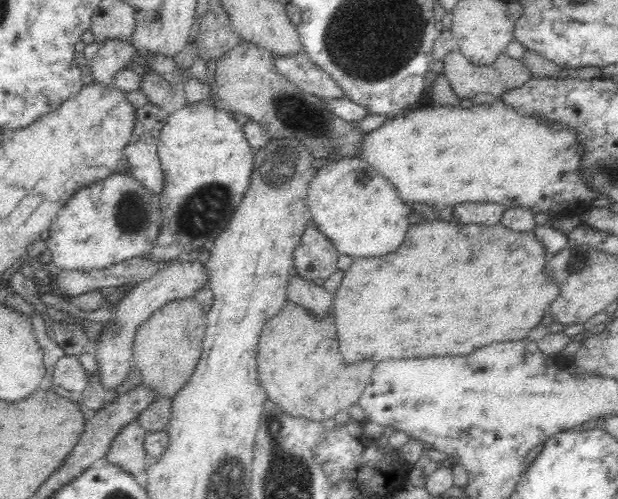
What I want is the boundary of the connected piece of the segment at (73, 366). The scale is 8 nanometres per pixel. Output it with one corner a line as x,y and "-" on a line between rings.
64,354
56,363
54,371
54,385
56,386
80,395
92,379
93,375
81,364
79,356

